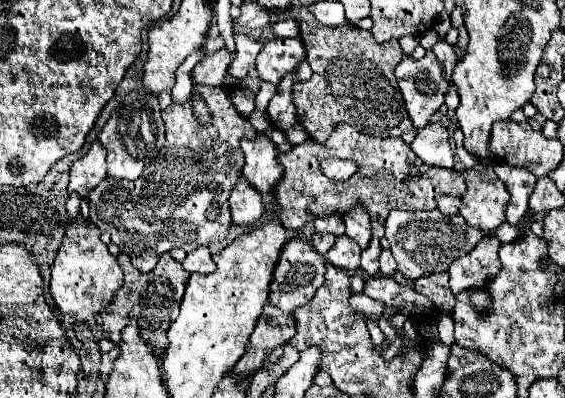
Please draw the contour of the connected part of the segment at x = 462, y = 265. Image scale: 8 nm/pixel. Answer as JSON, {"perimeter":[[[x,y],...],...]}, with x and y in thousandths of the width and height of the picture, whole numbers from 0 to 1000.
{"perimeter":[[[874,583],[864,588],[864,598],[853,598],[846,618],[828,638],[796,663],[796,729],[800,739],[814,739],[821,729],[850,729],[850,759],[835,759],[839,779],[857,789],[864,769],[871,769],[867,739],[860,729],[860,709],[871,704],[885,683],[885,653],[881,653],[881,623],[885,603]]]}

